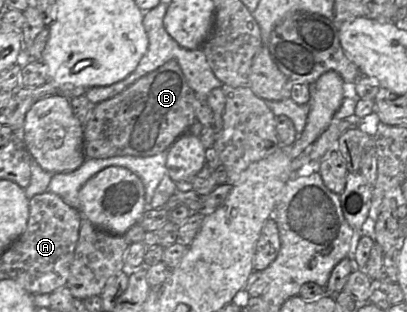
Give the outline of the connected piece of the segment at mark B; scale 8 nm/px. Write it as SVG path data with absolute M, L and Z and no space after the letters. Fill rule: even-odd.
M172 59L142 76L122 92L95 104L83 125L86 158L131 155L146 157L168 151L174 141L196 121L195 93L177 61Z

